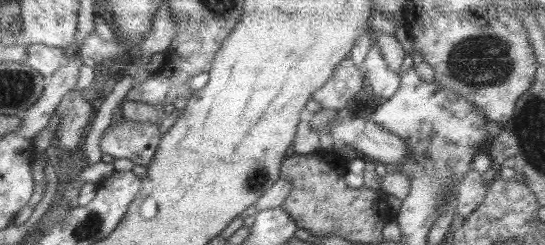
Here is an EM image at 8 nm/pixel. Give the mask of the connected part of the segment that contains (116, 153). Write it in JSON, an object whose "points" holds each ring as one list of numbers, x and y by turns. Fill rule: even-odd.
{"points":[[111,122,99,140,99,151,113,159,129,159,133,165,146,166,153,157,160,137,162,123]]}

